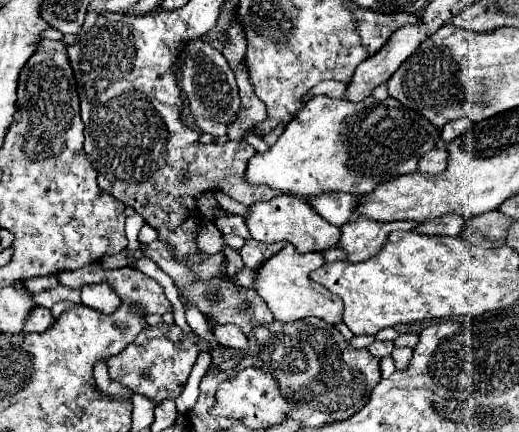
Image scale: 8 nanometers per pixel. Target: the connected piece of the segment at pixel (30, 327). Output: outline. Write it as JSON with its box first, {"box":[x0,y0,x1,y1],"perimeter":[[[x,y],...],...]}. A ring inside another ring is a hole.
{"box":[23,305,53,333],"perimeter":[[[37,305],[37,309],[31,309],[31,313],[27,315],[27,321],[25,321],[25,327],[23,331],[25,333],[43,333],[45,329],[49,329],[53,323],[53,315],[47,307],[41,307]]]}

